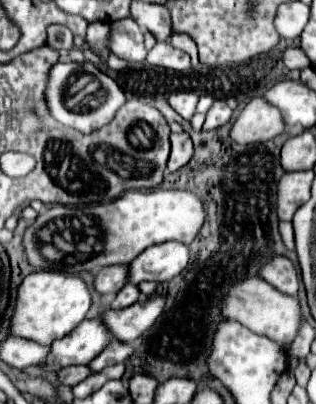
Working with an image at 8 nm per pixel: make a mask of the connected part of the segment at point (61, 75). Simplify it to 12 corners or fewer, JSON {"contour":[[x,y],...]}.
{"contour":[[56,63],[46,99],[80,133],[108,125],[126,97],[92,63]]}

